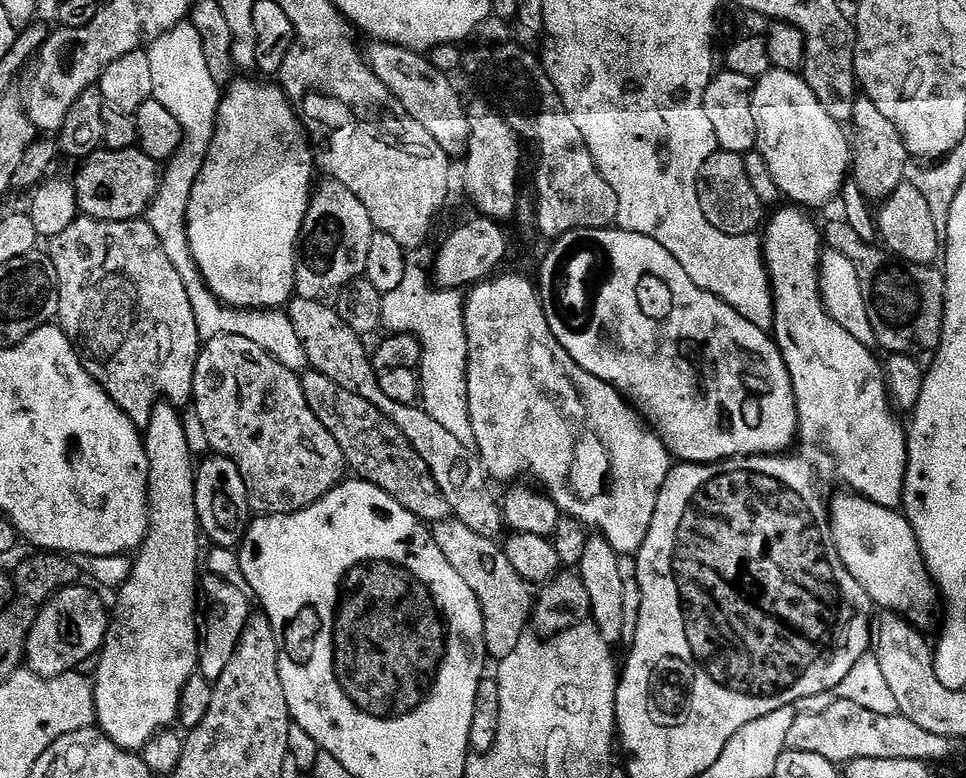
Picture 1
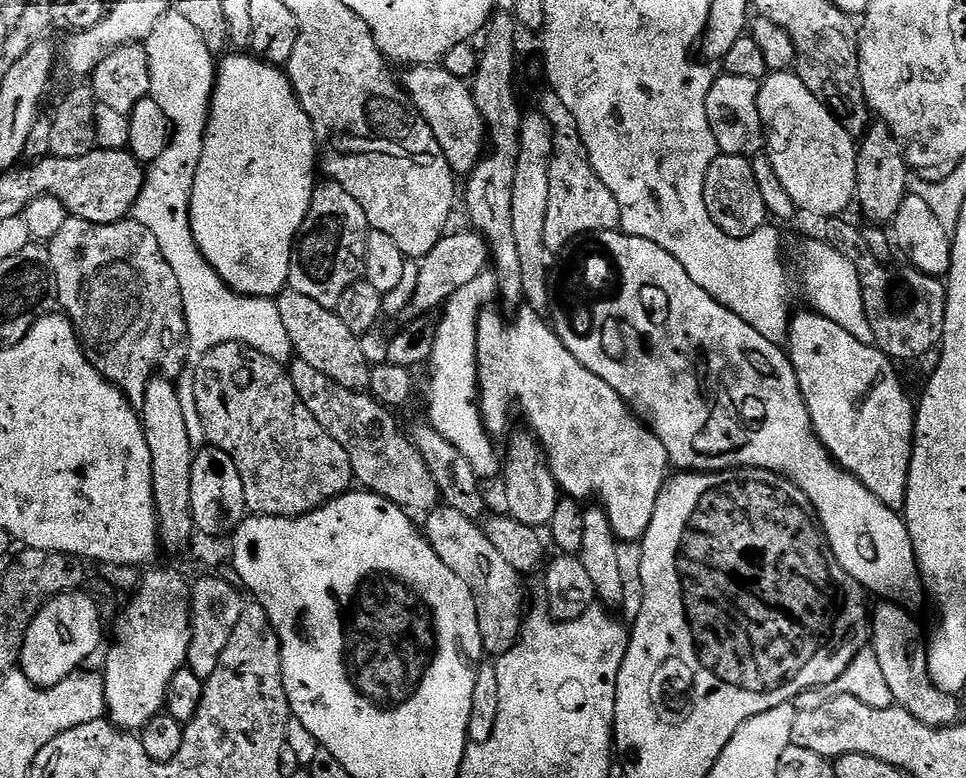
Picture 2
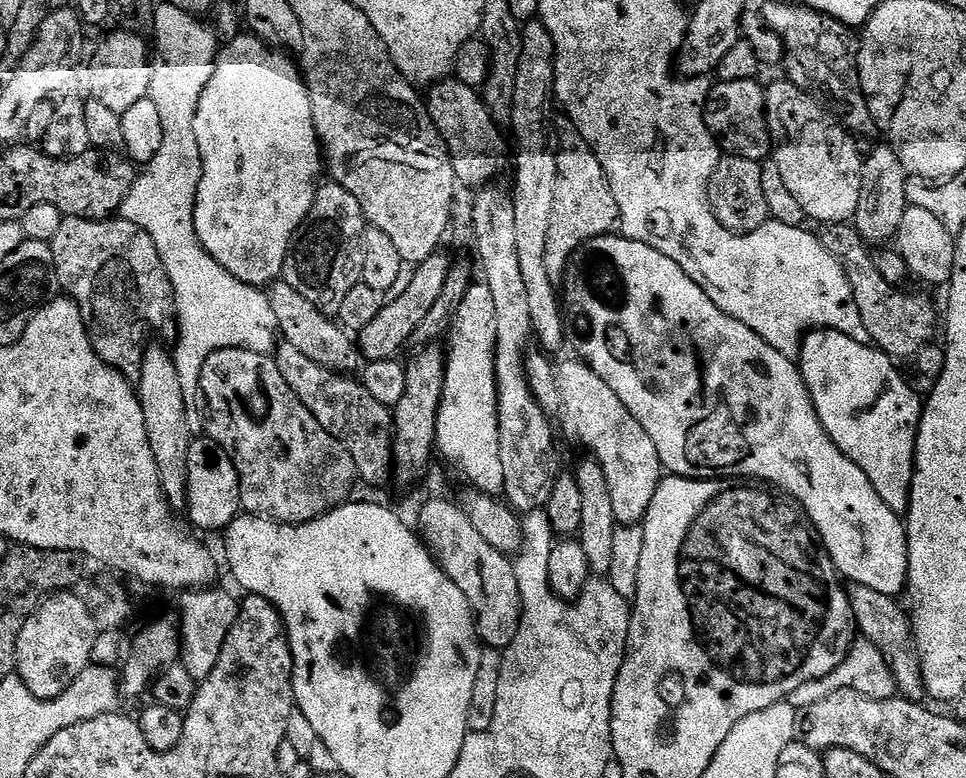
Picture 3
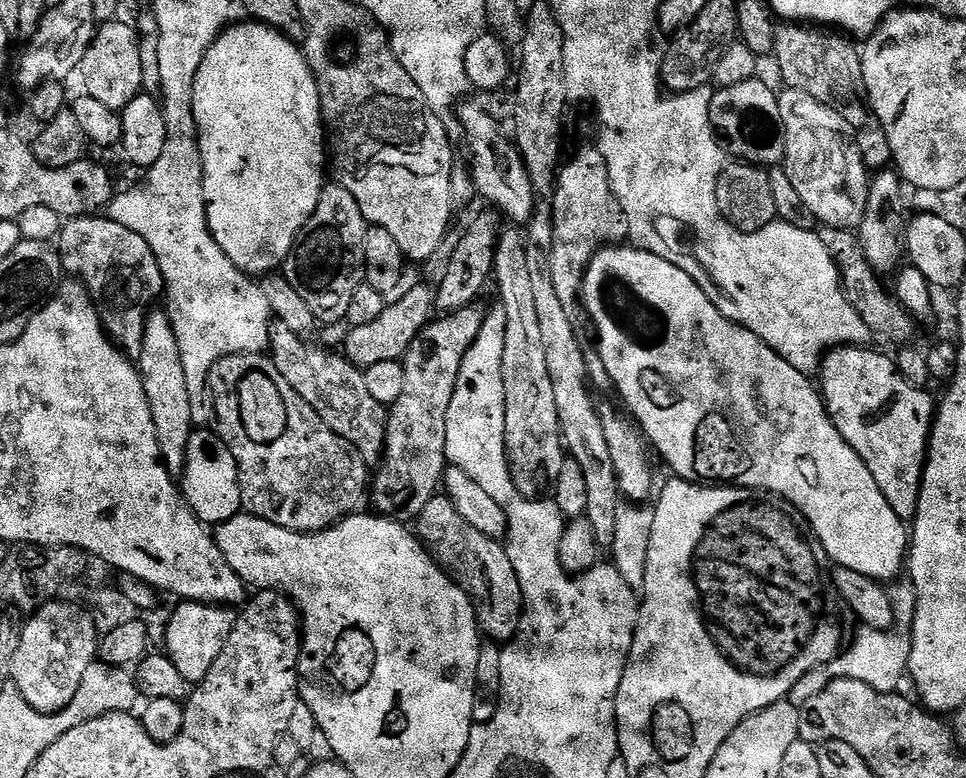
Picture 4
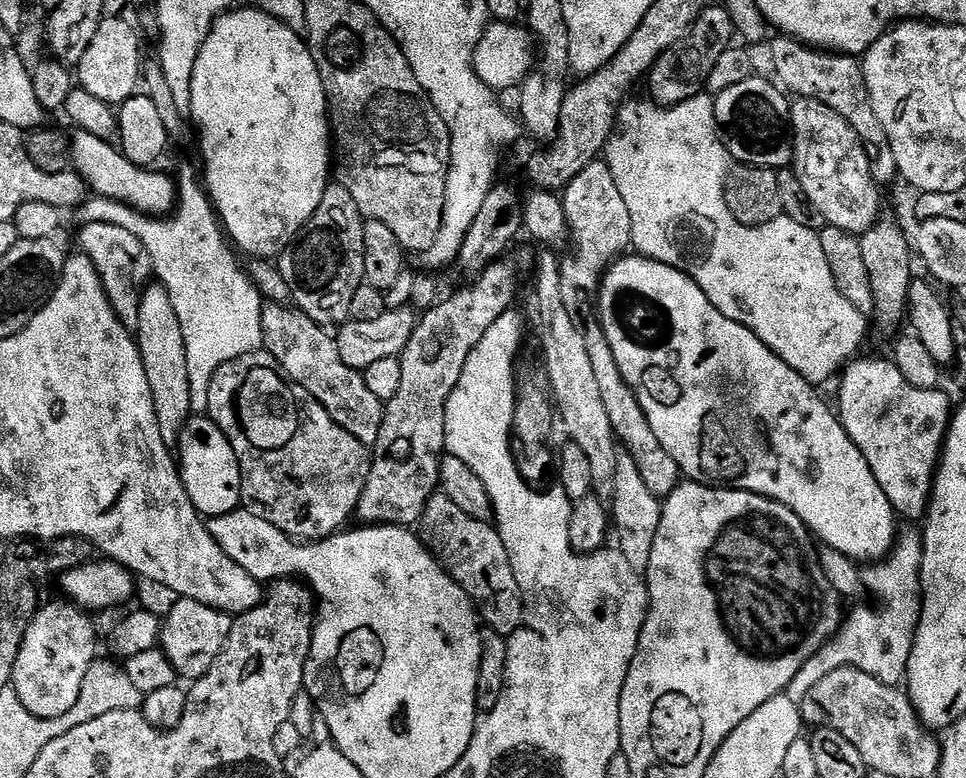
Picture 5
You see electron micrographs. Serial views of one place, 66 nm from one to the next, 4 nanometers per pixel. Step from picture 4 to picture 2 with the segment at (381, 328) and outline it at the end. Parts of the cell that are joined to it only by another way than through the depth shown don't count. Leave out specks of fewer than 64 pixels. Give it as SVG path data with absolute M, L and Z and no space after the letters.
M467 231L443 235L441 240L430 250L430 254L419 261L416 288L411 302L408 302L409 308L411 306L414 313L424 314L434 309L437 311L450 298L471 287L473 285L471 283L485 273L490 262L488 244L478 232Z

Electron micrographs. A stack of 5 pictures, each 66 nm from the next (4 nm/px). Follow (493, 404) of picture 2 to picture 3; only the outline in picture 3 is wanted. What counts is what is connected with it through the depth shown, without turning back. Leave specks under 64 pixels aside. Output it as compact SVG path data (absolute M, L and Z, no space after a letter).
M547 355L534 356L527 361L528 381L537 400L549 409L556 408L563 439L565 436L585 444L602 466L606 480L610 482L617 525L639 525L662 479L662 465L658 450L654 450L654 442L650 442L650 434L642 430L642 422L622 406L622 398L618 398L618 394L614 394L614 390L610 390L610 386L606 386L606 382L602 382L587 364L579 359L564 360L552 369Z

